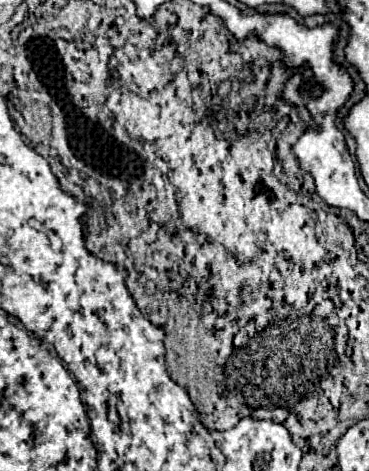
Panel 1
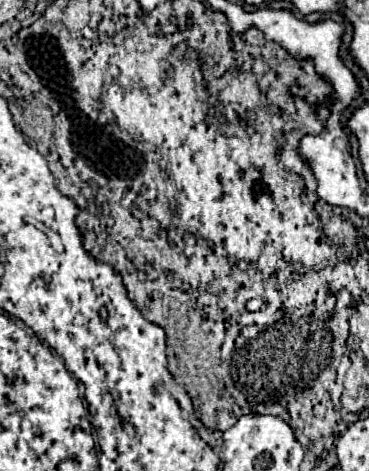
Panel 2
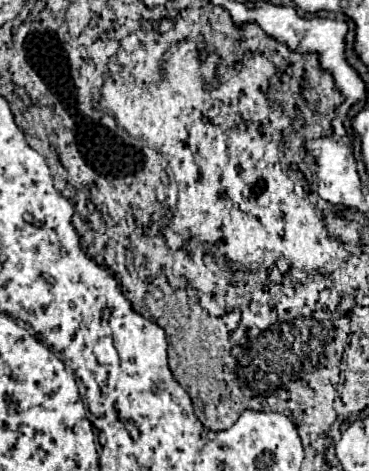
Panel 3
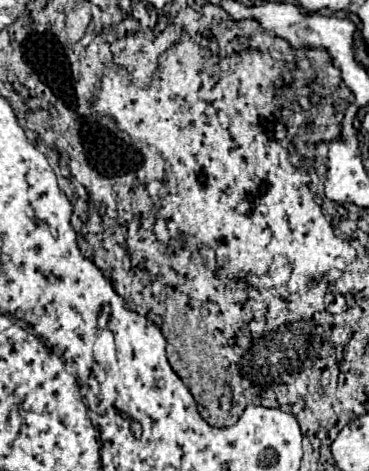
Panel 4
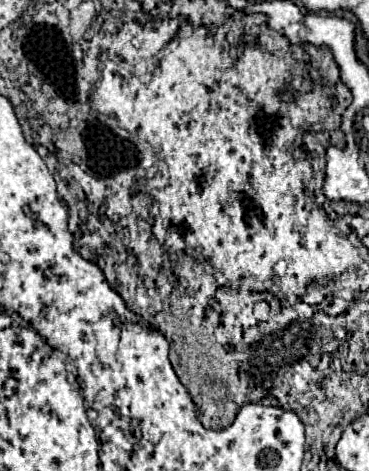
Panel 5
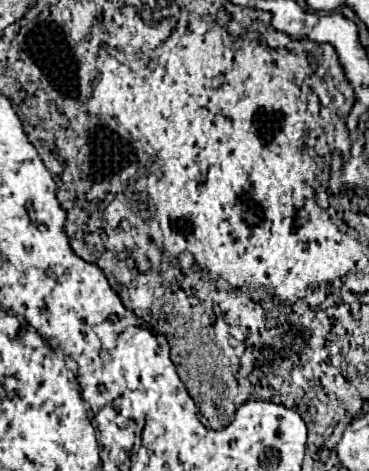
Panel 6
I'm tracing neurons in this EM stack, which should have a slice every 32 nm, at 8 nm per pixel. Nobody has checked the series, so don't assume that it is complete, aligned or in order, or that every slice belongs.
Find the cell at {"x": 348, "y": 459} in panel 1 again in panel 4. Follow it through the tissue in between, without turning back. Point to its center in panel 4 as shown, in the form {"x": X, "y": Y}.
{"x": 354, "y": 450}

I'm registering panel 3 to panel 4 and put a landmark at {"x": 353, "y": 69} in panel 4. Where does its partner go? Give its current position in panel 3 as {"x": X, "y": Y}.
{"x": 349, "y": 70}

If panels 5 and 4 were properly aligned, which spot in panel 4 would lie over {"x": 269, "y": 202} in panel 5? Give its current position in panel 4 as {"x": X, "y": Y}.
{"x": 274, "y": 200}

